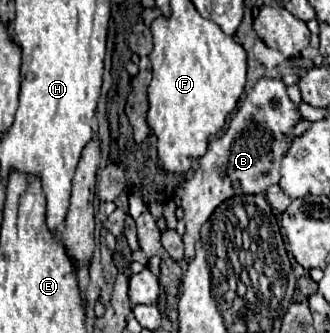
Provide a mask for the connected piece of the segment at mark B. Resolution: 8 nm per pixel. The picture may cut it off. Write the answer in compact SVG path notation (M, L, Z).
M258 79L254 89L240 101L238 109L234 109L224 135L208 143L208 151L200 157L200 167L176 189L174 201L184 209L186 223L186 233L182 237L186 249L184 261L194 257L194 243L200 237L200 227L222 201L234 195L258 195L270 185L278 185L280 161L294 141L292 129L300 119L298 105L290 101L282 79Z

